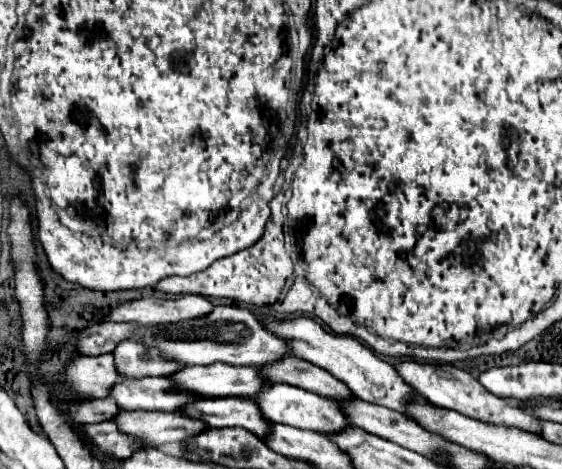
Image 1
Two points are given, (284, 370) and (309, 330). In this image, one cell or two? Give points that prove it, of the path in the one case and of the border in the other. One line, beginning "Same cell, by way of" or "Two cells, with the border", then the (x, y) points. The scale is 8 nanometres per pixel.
Two cells, with the border (290, 354), (308, 360), (308, 362), (313, 362), (316, 366), (330, 372), (332, 376), (339, 378), (340, 382), (342, 382)

